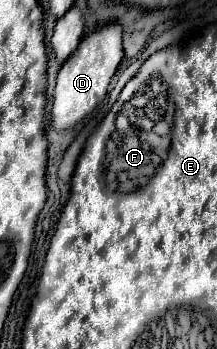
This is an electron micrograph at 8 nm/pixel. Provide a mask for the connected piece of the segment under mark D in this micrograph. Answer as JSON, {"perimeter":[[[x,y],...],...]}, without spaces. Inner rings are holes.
{"perimeter":[[[111,22],[81,40],[79,48],[75,50],[75,54],[71,54],[71,58],[67,58],[67,62],[61,66],[57,76],[57,86],[53,94],[53,106],[51,106],[51,126],[55,130],[61,132],[73,128],[77,122],[81,122],[103,102],[109,90],[109,82],[121,58],[123,58],[121,24]]]}

